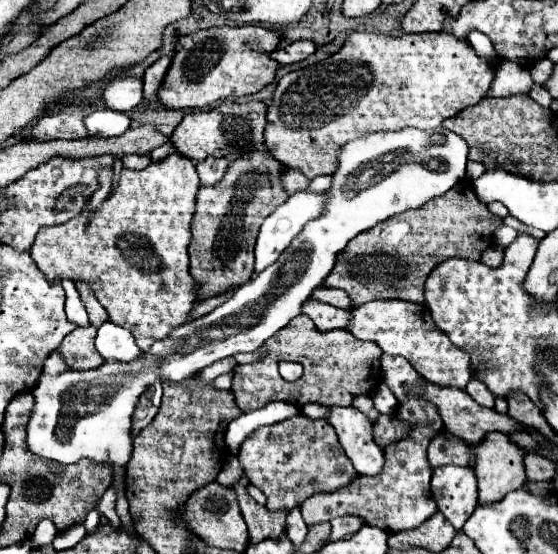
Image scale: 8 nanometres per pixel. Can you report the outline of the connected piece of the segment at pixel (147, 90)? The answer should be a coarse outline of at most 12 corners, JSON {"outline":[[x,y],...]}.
{"outline":[[159,57],[143,77],[145,99],[155,99],[171,57]]}

